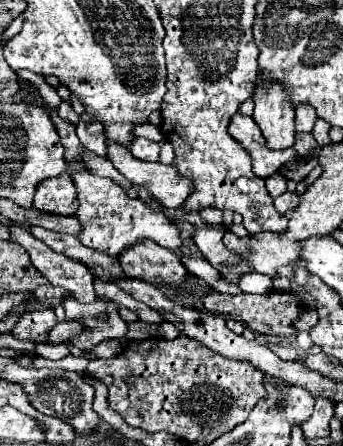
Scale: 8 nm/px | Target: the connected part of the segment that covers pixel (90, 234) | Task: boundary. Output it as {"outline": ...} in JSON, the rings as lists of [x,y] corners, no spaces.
{"outline":[[[67,169],[67,175],[73,179],[79,199],[79,209],[75,211],[73,217],[79,221],[81,231],[75,237],[85,247],[107,253],[111,257],[117,257],[123,249],[137,243],[139,239],[153,239],[161,247],[173,251],[181,247],[179,229],[173,227],[165,215],[153,213],[147,205],[143,205],[143,201],[131,199],[115,181],[99,177],[91,169],[79,169],[77,173],[73,169]]]}

